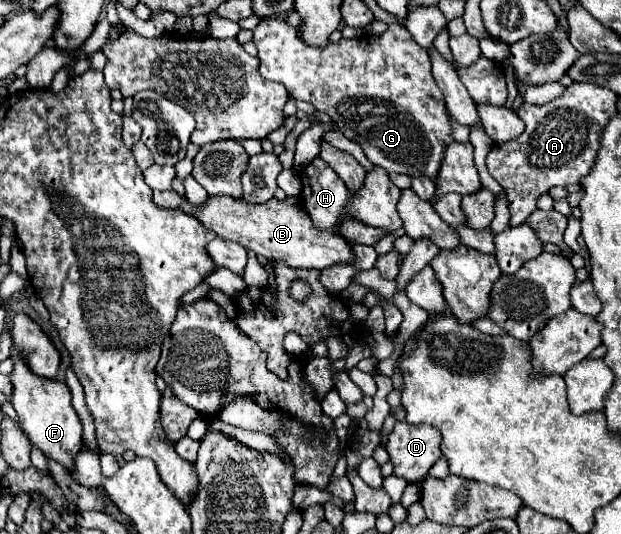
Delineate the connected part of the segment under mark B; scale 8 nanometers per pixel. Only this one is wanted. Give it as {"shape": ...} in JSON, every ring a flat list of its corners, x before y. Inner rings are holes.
{"shape":[[165,190,165,192,153,192,153,202,159,208,171,208,181,210,193,218,197,218,205,228,213,230,223,240,231,240,241,244,247,250,253,250,257,256,263,256,273,262,285,262,291,268,313,268,313,270,325,270,333,264,353,264,355,254,353,248,345,238,339,234,333,234,329,230,317,230,305,210,305,204,301,198,287,198,277,200,271,198,265,204,249,204,243,198,231,198,227,194,209,196,205,204,193,206,185,196]]}

